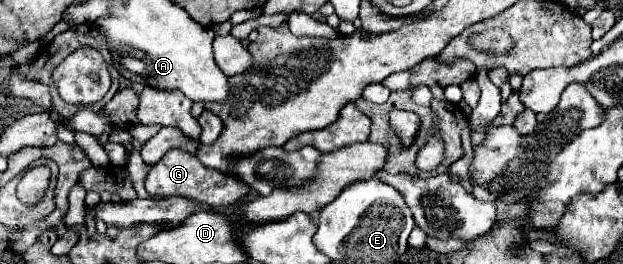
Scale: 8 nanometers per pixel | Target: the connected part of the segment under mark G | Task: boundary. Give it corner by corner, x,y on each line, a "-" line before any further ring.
171,149
155,167
151,167
147,179
145,179
145,189
151,195
161,195
161,197
191,197
191,201
199,201
199,205
235,205
241,201
251,189
249,185
241,183
239,177
227,175
219,169
205,167
197,157
181,151
181,149

